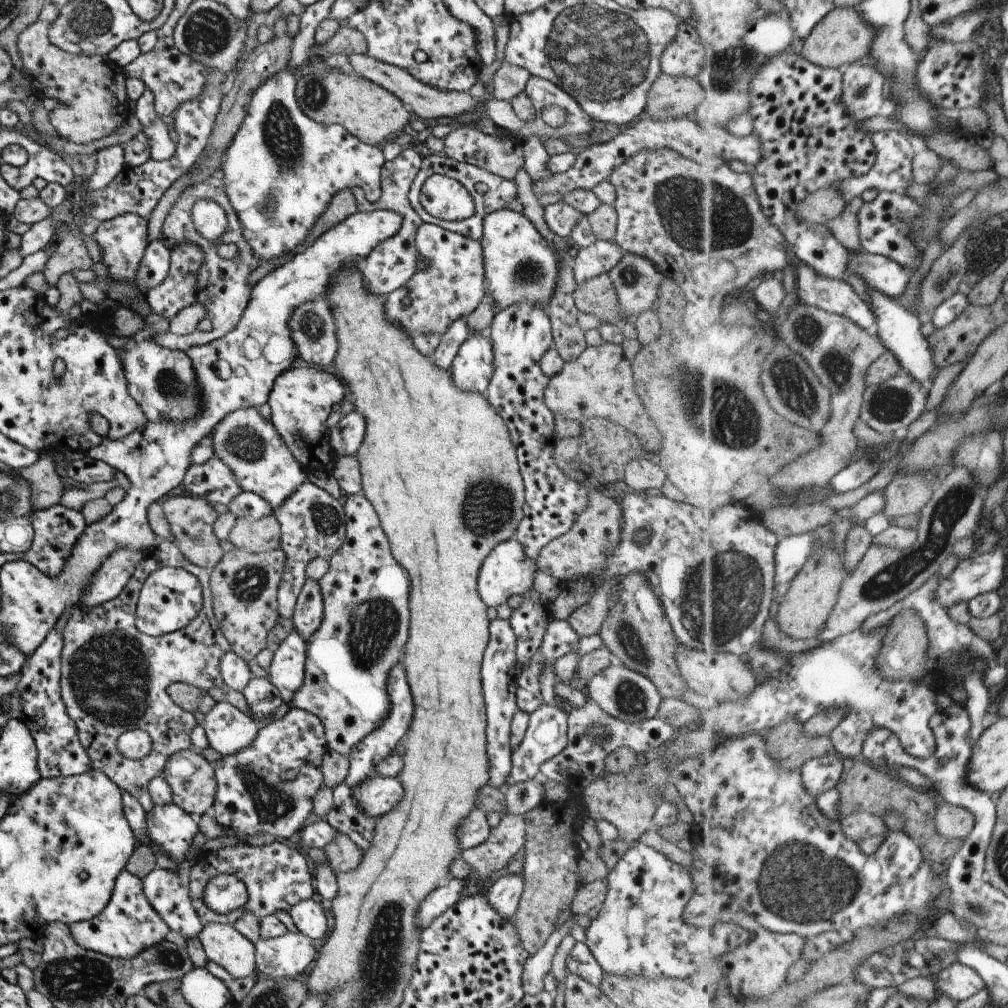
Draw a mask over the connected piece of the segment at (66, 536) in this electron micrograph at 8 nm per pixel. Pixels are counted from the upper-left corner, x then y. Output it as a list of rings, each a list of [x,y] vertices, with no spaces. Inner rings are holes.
[[[62,503],[53,505],[47,509],[37,510],[31,514],[31,521],[35,530],[32,546],[22,554],[22,558],[33,564],[38,570],[44,574],[53,577],[57,575],[64,566],[65,560],[68,560],[70,553],[73,551],[73,546],[78,540],[78,537],[86,528],[86,521],[82,511],[75,511],[71,508],[66,508]]]

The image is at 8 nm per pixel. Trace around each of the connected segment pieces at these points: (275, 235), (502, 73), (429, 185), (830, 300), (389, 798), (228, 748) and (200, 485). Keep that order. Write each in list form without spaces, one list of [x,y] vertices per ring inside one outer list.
[[[290,70],[278,71],[274,76],[271,76],[263,85],[258,87],[258,90],[253,94],[250,106],[248,107],[245,119],[242,121],[240,130],[234,135],[231,140],[227,152],[219,170],[219,175],[222,179],[225,193],[228,195],[230,204],[234,207],[240,224],[243,226],[243,237],[248,243],[254,258],[262,265],[265,262],[270,262],[274,258],[282,258],[289,252],[296,252],[301,244],[304,244],[309,230],[314,226],[314,223],[323,216],[324,211],[328,208],[331,200],[344,189],[362,189],[365,192],[366,198],[370,202],[376,202],[380,198],[380,181],[381,170],[385,164],[384,153],[379,145],[371,145],[362,142],[357,136],[350,134],[341,124],[323,125],[308,118],[303,110],[300,110],[296,100],[295,90],[298,76]]]
[[[503,62],[502,67],[494,73],[494,82],[490,85],[494,98],[510,101],[525,90],[530,77],[531,74],[525,68],[508,66]]]
[[[432,175],[421,188],[420,204],[433,217],[464,220],[474,214],[475,204],[469,192],[458,181],[446,175]]]
[[[800,258],[798,259],[797,289],[800,292],[801,301],[852,318],[854,322],[857,322],[874,335],[879,334],[879,324],[875,312],[872,312],[870,306],[858,296],[858,292],[852,288],[852,284],[847,282],[846,278],[833,279],[825,277],[823,274],[817,273],[817,270],[813,266],[807,265],[804,261],[800,260]]]
[[[374,775],[352,789],[352,798],[368,818],[377,819],[399,804],[402,785],[395,778]]]
[[[224,700],[206,714],[204,730],[209,746],[223,757],[247,749],[254,742],[259,728],[252,717]]]
[[[216,456],[201,465],[192,463],[183,485],[190,494],[202,497],[212,506],[227,506],[242,491],[229,466]]]

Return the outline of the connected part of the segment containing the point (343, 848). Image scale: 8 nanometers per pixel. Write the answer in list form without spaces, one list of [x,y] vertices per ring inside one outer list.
[[[337,832],[334,840],[324,848],[324,855],[335,873],[354,870],[363,858],[363,850],[344,833]]]

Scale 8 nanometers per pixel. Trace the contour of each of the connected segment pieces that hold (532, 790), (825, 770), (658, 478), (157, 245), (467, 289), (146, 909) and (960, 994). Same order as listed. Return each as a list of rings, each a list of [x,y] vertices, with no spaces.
[[[541,776],[510,785],[505,790],[508,814],[524,815],[545,802],[544,778]]]
[[[842,756],[816,757],[804,766],[805,786],[816,798],[820,798],[829,790],[838,788],[844,772],[845,761]]]
[[[638,458],[625,466],[624,482],[634,492],[660,490],[666,481],[667,474],[652,460]]]
[[[163,240],[150,241],[137,272],[136,290],[146,294],[158,286],[168,274],[170,261],[170,251]]]
[[[422,223],[418,229],[415,247],[429,262],[429,268],[425,271],[417,270],[406,284],[384,297],[385,317],[390,323],[404,329],[412,338],[417,334],[443,335],[454,321],[467,317],[483,301],[486,294],[486,280],[482,247],[480,241],[430,223]]]
[[[124,870],[120,871],[110,902],[104,911],[94,918],[68,925],[70,936],[82,948],[91,950],[113,959],[126,961],[139,955],[143,950],[159,945],[166,940],[171,928],[152,908],[143,891],[143,879]]]
[[[963,962],[953,964],[937,976],[941,994],[948,994],[958,1002],[970,1000],[974,994],[987,988],[987,981],[975,968]]]

